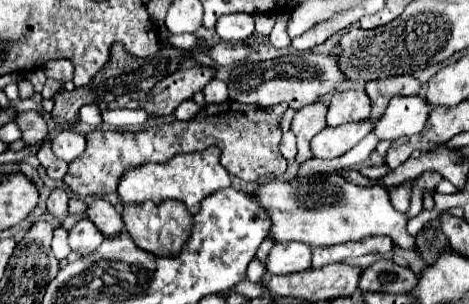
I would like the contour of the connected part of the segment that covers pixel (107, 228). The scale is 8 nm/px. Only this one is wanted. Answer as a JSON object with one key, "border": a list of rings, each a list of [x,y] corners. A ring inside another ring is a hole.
{"border":[[[95,200],[93,204],[89,204],[87,218],[91,222],[95,222],[95,226],[99,228],[99,232],[105,238],[113,238],[113,236],[117,236],[123,230],[121,214],[107,200]]]}

